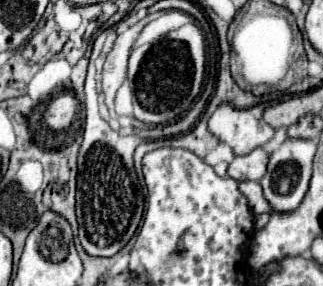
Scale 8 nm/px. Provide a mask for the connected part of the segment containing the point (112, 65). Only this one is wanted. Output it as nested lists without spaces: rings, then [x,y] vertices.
[[[148,14],[144,20],[140,20],[138,24],[130,26],[124,34],[120,34],[114,42],[112,52],[106,56],[104,62],[104,70],[102,70],[102,88],[106,94],[106,104],[110,110],[114,110],[114,94],[120,88],[120,84],[126,80],[126,64],[128,64],[128,56],[130,56],[130,48],[134,44],[134,40],[138,38],[138,34],[142,32],[142,28],[150,22],[158,18],[158,14]]]

